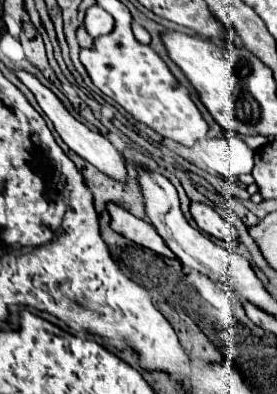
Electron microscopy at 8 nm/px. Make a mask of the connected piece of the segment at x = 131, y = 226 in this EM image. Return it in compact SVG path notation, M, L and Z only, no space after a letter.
M108 204L108 214L110 214L110 224L112 224L112 228L114 228L118 234L122 234L124 238L128 238L128 240L132 240L132 242L136 242L136 244L140 244L140 246L156 252L158 256L176 258L174 252L172 252L172 250L166 246L166 242L160 238L160 234L156 234L156 230L154 230L148 222L132 216L130 212L122 210L122 208L116 206L116 204Z

